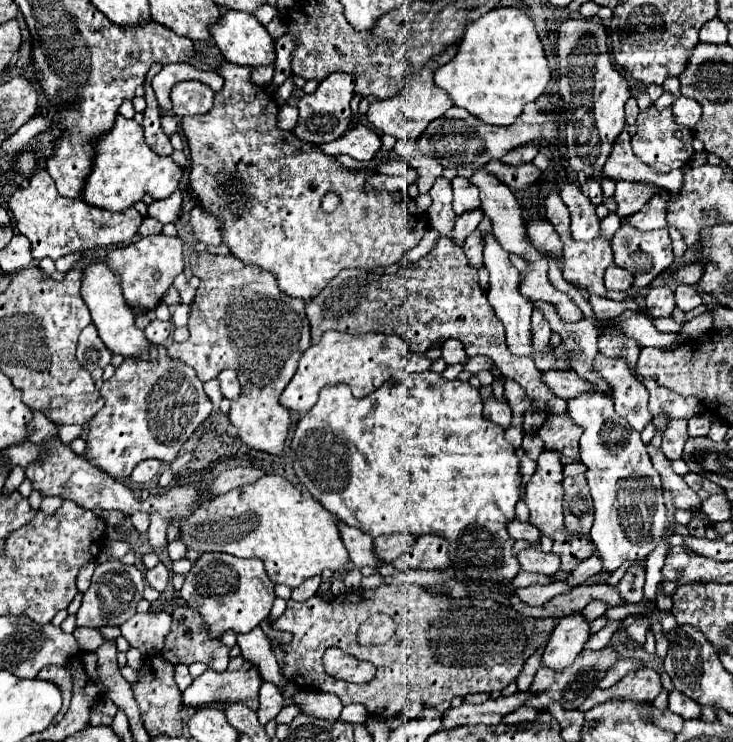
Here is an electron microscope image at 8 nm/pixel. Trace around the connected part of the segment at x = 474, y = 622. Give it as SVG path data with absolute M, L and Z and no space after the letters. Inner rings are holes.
M381 585L377 589L355 589L341 593L333 597L331 601L323 601L321 597L313 595L307 601L287 601L285 613L271 623L277 631L287 631L293 635L291 643L283 643L279 639L271 639L271 649L277 645L285 651L283 659L283 675L301 687L315 687L325 693L335 693L343 705L359 703L363 705L371 717L397 717L403 715L407 719L415 719L417 713L425 707L435 707L441 713L449 709L449 703L455 695L469 695L469 693L491 693L501 691L511 681L517 679L523 663L535 653L537 647L545 645L551 631L555 629L555 619L533 619L533 617L521 617L513 607L497 605L491 601L477 601L475 597L463 597L463 599L451 599L451 597L433 597L427 591L413 587L413 585ZM373 613L387 613L397 623L399 629L387 641L387 645L363 649L353 639L357 637L359 625ZM329 647L339 647L347 655L353 655L359 661L369 661L375 665L377 673L369 683L355 685L347 681L339 681L331 677L323 667L323 653Z

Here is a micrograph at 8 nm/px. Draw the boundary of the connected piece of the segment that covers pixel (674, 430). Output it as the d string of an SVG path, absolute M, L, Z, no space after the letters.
M673 419L667 427L667 433L663 435L663 453L669 461L681 459L683 445L687 441L687 419Z

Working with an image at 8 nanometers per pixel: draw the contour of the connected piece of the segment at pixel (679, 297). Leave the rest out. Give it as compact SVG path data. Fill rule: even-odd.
M679 285L675 289L675 303L681 311L691 311L697 305L701 305L701 295L693 285Z

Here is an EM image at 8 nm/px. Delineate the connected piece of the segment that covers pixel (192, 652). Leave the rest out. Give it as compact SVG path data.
M179 605L173 609L173 625L171 625L171 633L165 639L163 659L167 659L173 665L177 665L177 663L191 665L195 661L201 661L209 669L221 673L227 669L227 663L229 663L229 647L223 645L221 641L211 641L209 633L203 627L203 619L195 609L187 607L187 605Z

